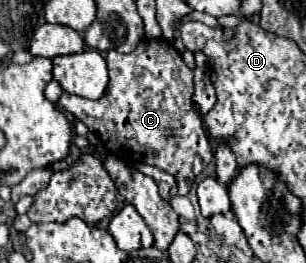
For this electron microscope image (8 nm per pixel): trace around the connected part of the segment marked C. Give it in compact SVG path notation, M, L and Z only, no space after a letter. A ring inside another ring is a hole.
M145 38L139 42L139 46L129 54L119 54L115 50L107 52L107 68L109 68L109 86L107 92L99 100L87 100L69 92L63 92L59 98L59 106L67 112L71 112L77 120L81 120L91 132L95 132L105 148L121 156L123 162L143 162L151 164L171 176L175 176L179 194L187 194L191 188L191 182L201 174L201 170L213 160L211 154L211 140L203 128L201 114L193 108L191 96L193 96L193 72L185 66L181 54L175 50L173 44L169 44L163 38Z

